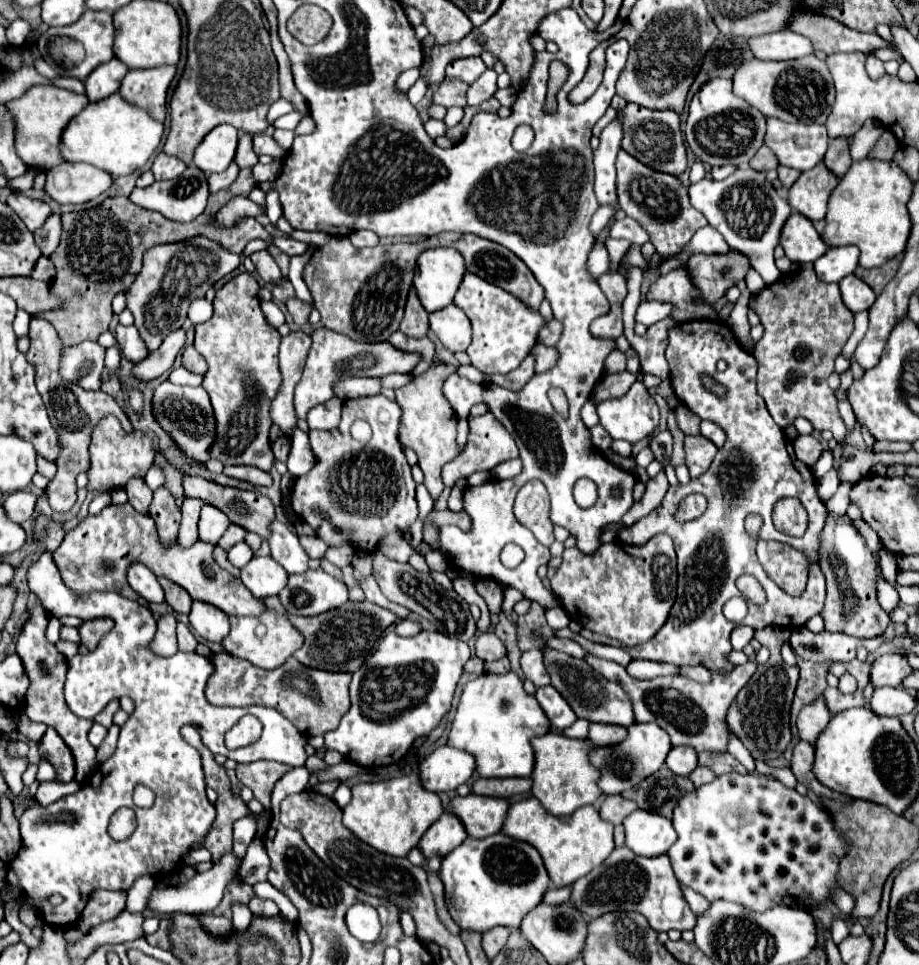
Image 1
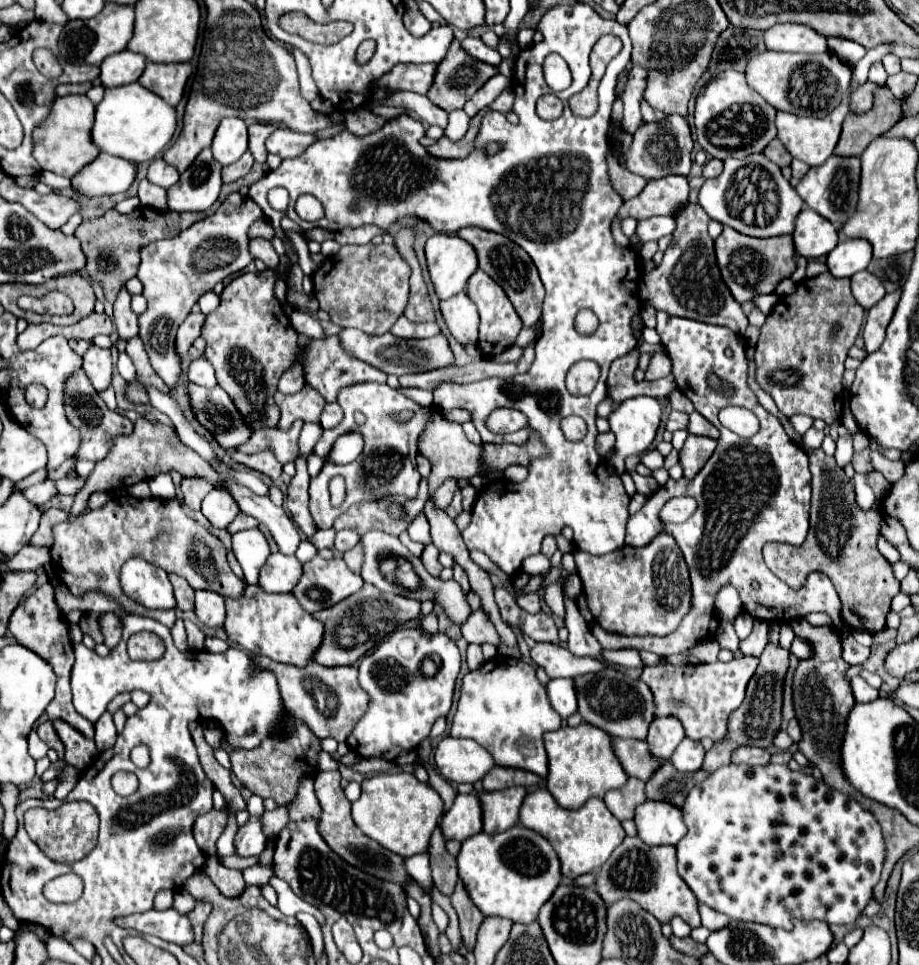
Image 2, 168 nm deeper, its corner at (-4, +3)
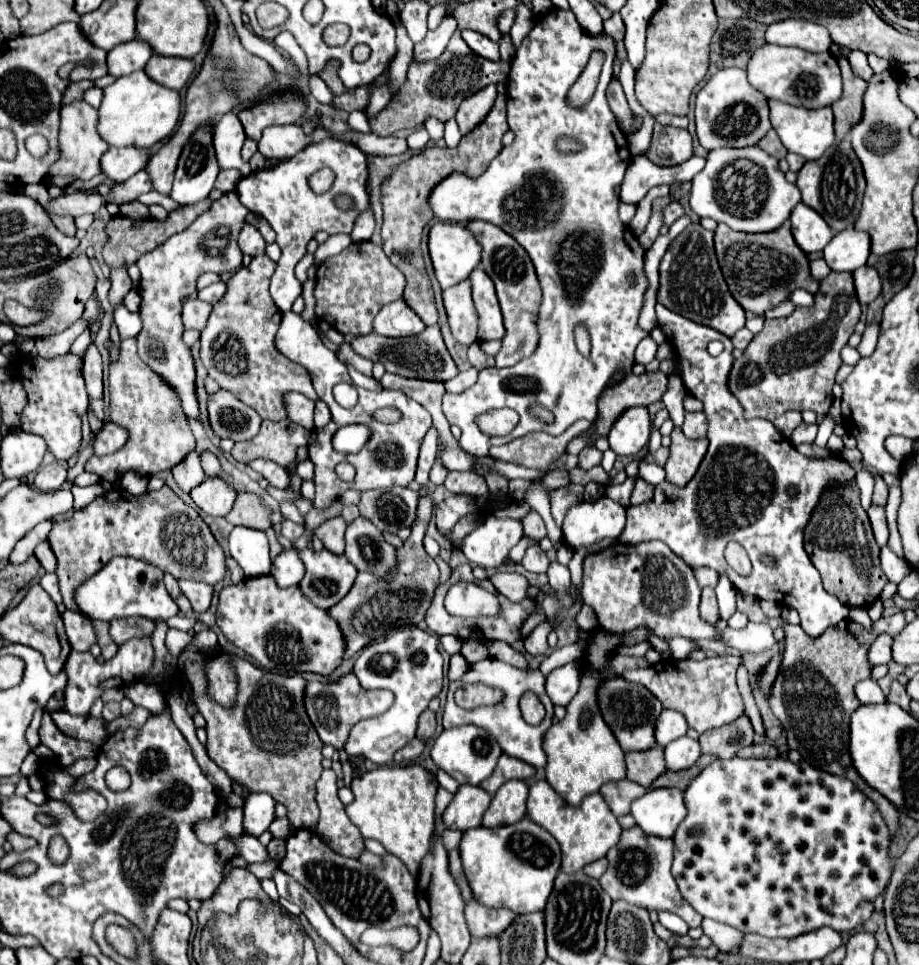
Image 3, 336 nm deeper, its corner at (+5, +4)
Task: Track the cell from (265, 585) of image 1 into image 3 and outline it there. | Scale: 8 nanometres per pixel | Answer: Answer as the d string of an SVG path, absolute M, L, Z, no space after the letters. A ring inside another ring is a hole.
M280 552L274 562L272 562L272 570L270 576L274 576L276 584L280 588L288 588L288 586L296 586L302 576L304 576L304 564L302 560L296 556L296 552Z

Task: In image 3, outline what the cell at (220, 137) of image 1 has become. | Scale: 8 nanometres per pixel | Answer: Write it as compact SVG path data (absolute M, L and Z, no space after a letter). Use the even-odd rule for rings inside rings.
M234 112L224 114L216 122L212 136L214 136L214 150L216 150L220 168L238 168L242 172L242 176L248 176L252 170L240 158L240 148L242 148L246 136L244 136L244 128L242 128L238 116Z

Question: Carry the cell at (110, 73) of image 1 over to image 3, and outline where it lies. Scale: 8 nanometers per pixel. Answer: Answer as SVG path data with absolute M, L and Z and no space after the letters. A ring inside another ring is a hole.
M136 38L126 44L120 44L108 52L108 58L106 58L108 74L112 74L114 78L120 78L136 70L142 70L152 54L154 54L152 48L148 48L146 42Z

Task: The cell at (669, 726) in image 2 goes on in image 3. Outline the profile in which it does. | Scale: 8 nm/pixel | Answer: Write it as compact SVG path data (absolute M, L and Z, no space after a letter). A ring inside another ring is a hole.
M662 710L658 720L656 720L656 728L654 728L654 736L656 736L656 744L658 746L666 746L670 744L672 740L684 736L688 730L686 726L686 720L682 718L680 712L674 712L674 710Z

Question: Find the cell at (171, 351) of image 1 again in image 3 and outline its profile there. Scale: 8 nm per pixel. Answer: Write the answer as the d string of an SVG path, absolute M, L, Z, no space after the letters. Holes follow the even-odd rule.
M186 300L184 310L182 310L182 322L184 330L202 330L206 326L208 314L212 310L212 304L200 302L200 300Z

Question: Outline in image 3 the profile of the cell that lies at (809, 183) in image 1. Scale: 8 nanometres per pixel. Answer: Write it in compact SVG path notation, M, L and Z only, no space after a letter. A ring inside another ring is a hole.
M842 140L838 144L832 144L828 148L828 152L812 162L806 162L802 166L802 170L798 172L798 180L796 186L802 194L802 202L810 208L814 208L820 216L824 216L826 224L834 230L846 230L854 224L856 216L860 214L860 206L862 206L862 194L864 194L864 174L862 174L862 166L860 160L856 158L850 140Z

